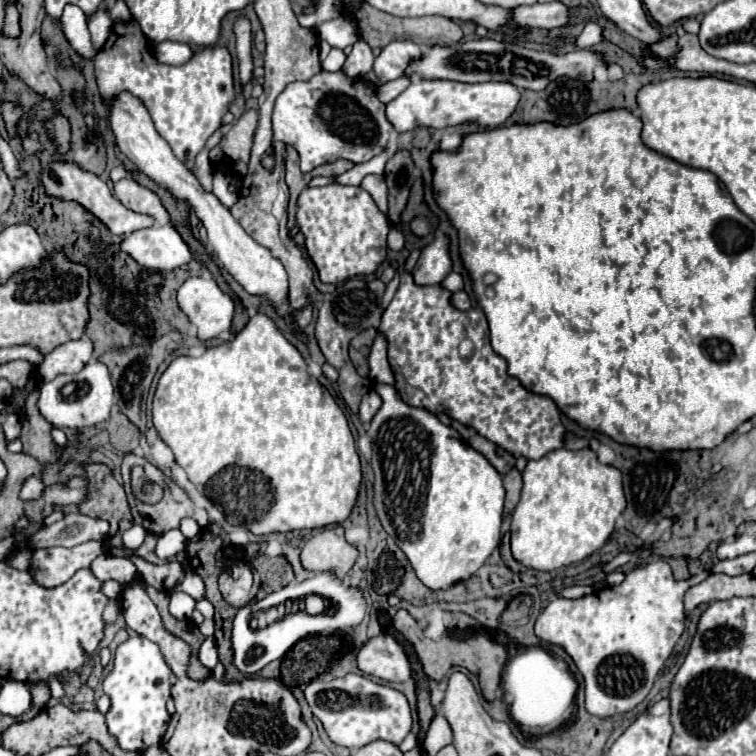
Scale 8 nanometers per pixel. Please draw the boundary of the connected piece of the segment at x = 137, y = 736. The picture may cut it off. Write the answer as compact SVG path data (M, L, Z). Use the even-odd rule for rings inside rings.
M133 635L123 641L113 653L113 669L103 679L103 693L109 695L111 707L105 713L105 723L109 735L117 739L117 745L123 751L143 753L153 745L161 745L161 739L169 725L169 713L165 709L167 699L171 697L171 685L177 681L171 667L165 663L165 657L157 643L147 637Z

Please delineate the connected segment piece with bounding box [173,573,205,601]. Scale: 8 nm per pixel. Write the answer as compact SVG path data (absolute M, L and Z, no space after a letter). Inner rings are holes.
M187 573L185 579L173 591L183 591L183 593L191 595L197 601L205 599L205 583L203 583L203 579L197 573Z

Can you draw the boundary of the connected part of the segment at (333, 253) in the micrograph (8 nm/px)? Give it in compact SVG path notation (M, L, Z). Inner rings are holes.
M325 185L325 187L307 187L299 195L299 209L297 209L297 223L301 233L305 235L307 253L317 267L319 279L323 283L341 283L355 275L371 275L381 261L387 257L387 233L389 221L373 203L373 197L363 187L347 187L347 185Z

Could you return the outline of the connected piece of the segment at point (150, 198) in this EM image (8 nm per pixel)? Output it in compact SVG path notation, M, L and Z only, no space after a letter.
M125 177L115 183L115 197L131 211L153 215L159 225L167 223L167 209L161 199L147 187L139 185L133 177Z

